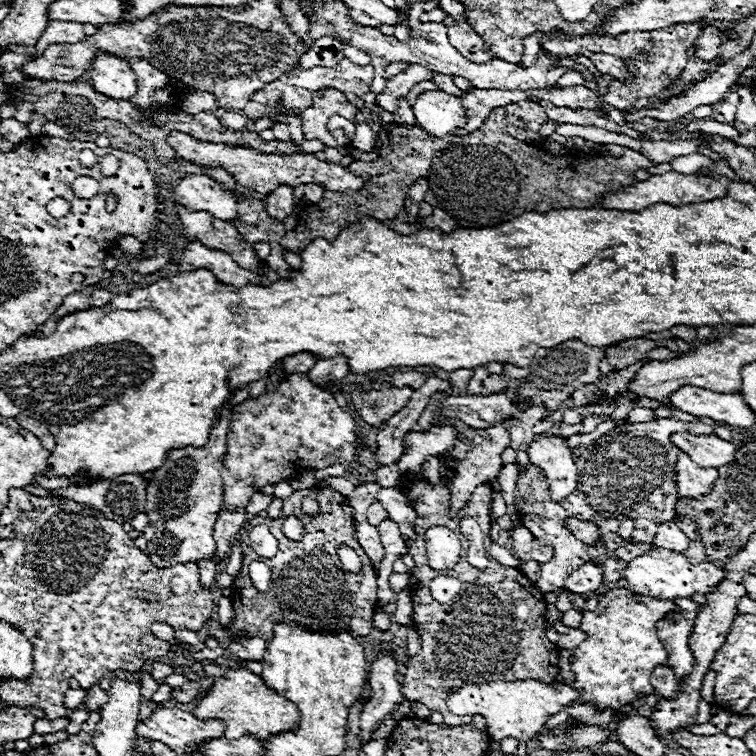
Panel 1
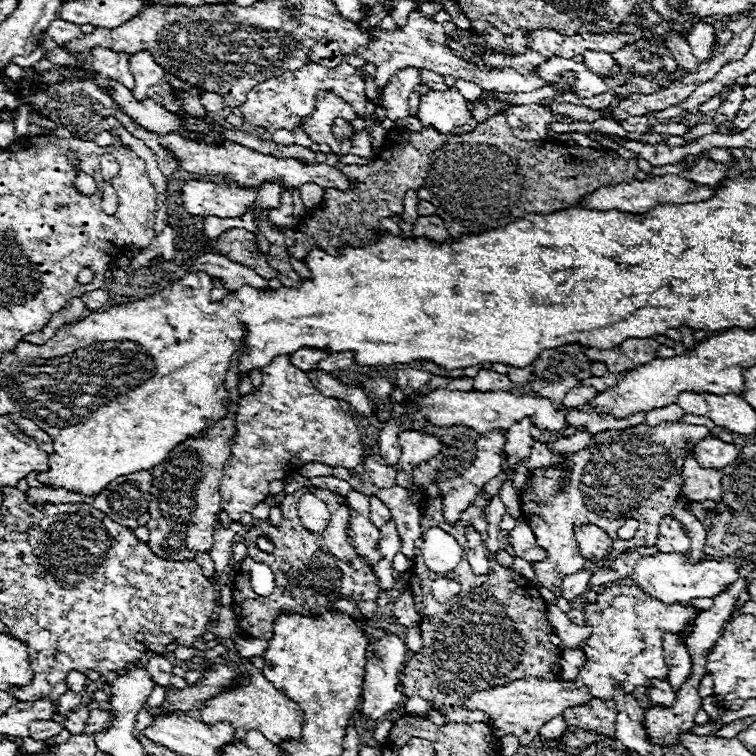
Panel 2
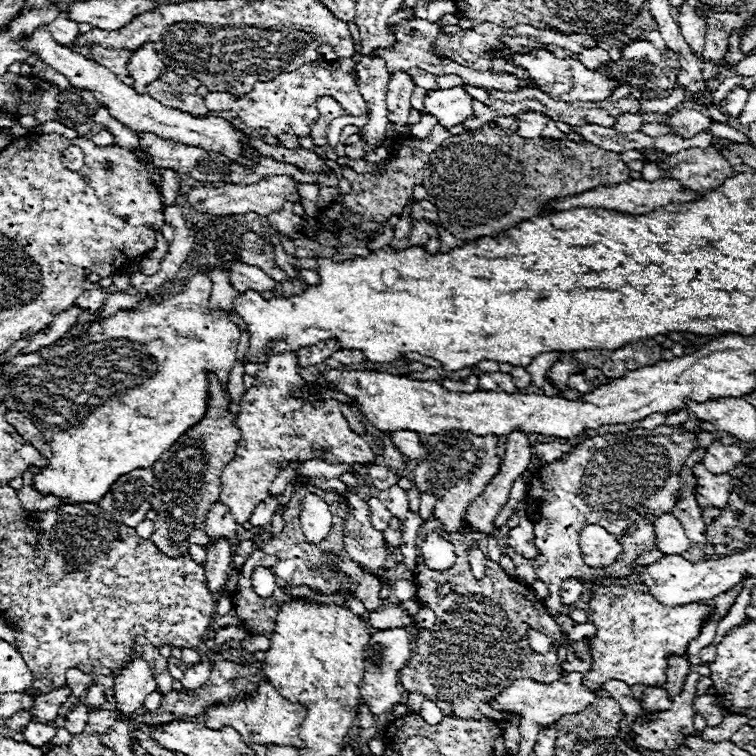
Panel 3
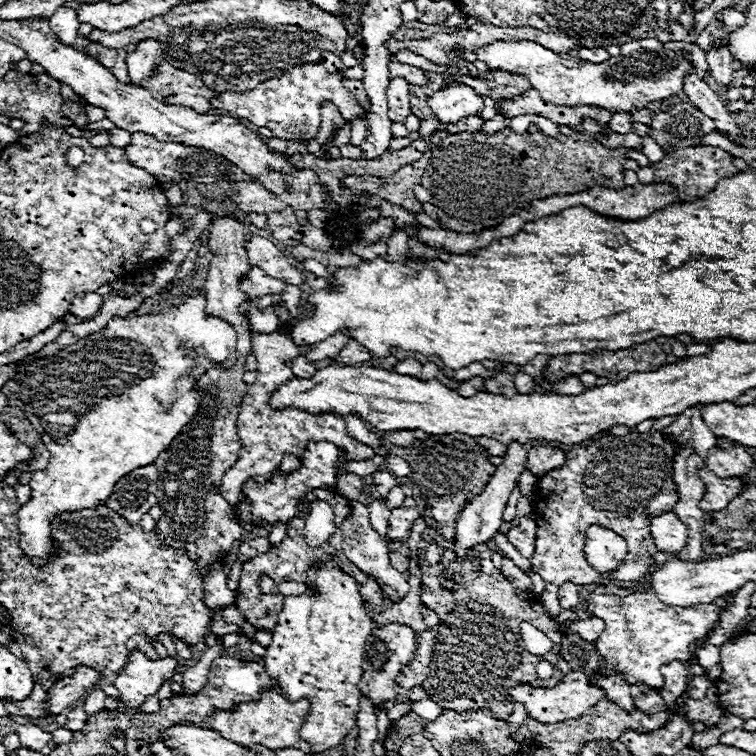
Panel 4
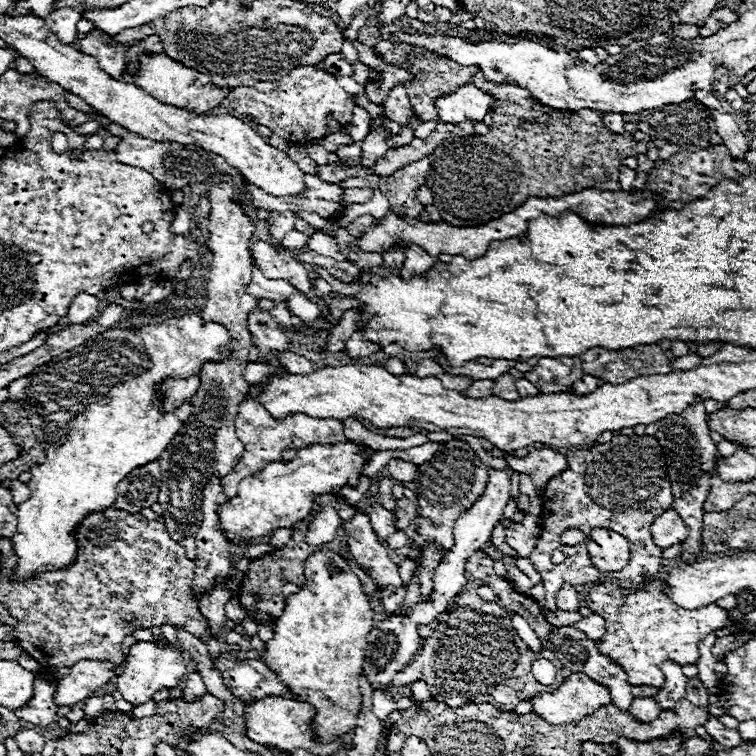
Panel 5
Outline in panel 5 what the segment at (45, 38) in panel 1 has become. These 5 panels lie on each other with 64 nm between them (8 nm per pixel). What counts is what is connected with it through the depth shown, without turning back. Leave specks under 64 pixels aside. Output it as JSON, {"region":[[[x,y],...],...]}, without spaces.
{"region":[[[54,10],[44,22],[64,44],[72,44],[78,36],[76,22],[80,20],[80,10]]]}

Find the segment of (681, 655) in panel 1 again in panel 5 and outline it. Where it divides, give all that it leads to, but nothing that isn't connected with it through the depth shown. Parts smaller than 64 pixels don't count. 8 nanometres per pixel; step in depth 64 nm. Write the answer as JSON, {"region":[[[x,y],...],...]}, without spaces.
{"region":[[[674,662],[662,664],[662,672],[666,676],[666,682],[660,688],[660,692],[656,694],[656,702],[660,704],[662,710],[672,710],[674,704],[686,696],[688,678],[684,676],[682,666],[674,664]]]}

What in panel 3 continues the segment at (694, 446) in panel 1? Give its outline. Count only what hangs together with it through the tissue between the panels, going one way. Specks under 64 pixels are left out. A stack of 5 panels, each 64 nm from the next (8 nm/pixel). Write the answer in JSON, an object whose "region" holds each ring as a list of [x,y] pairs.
{"region":[[[716,440],[706,450],[704,466],[712,474],[728,474],[730,470],[736,468],[736,464],[740,464],[744,460],[744,456],[746,454],[744,454],[742,448],[738,448],[738,446],[724,446],[724,444],[720,444]]]}

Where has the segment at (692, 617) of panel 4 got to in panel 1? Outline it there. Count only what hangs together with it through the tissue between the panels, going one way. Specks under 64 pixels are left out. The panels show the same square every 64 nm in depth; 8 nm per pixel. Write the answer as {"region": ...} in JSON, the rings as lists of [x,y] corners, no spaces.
{"region":[[[612,588],[612,590],[608,590],[604,596],[600,596],[600,600],[598,600],[598,608],[596,608],[596,610],[592,610],[592,612],[584,612],[584,620],[582,620],[580,628],[588,634],[588,640],[584,640],[578,648],[574,648],[574,662],[572,662],[572,670],[576,672],[576,680],[572,682],[572,686],[574,686],[576,690],[582,690],[582,698],[580,698],[580,702],[596,702],[600,708],[612,708],[612,710],[616,710],[620,704],[628,704],[628,702],[636,700],[638,692],[642,692],[642,694],[652,694],[652,692],[654,692],[654,690],[652,690],[652,684],[650,684],[652,670],[654,670],[656,666],[664,664],[664,660],[660,662],[660,640],[658,640],[658,634],[656,634],[656,622],[662,620],[668,612],[680,612],[680,608],[678,608],[674,602],[660,602],[658,598],[646,598],[646,596],[634,594],[634,592],[626,590],[626,588]]]}

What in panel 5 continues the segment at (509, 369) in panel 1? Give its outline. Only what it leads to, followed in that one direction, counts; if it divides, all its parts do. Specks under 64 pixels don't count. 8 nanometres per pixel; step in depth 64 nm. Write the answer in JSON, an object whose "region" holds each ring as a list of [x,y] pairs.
{"region":[[[516,380],[516,388],[518,388],[518,394],[520,394],[522,398],[538,396],[538,394],[540,394],[538,388],[536,388],[532,382],[528,382],[528,380]]]}

